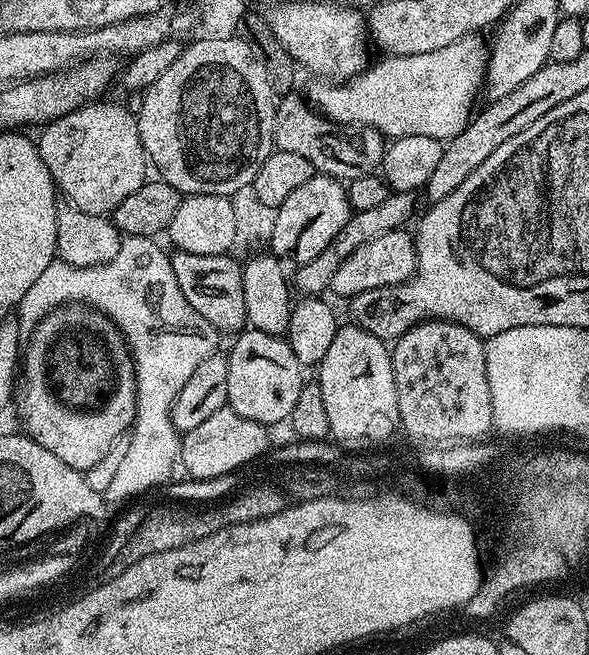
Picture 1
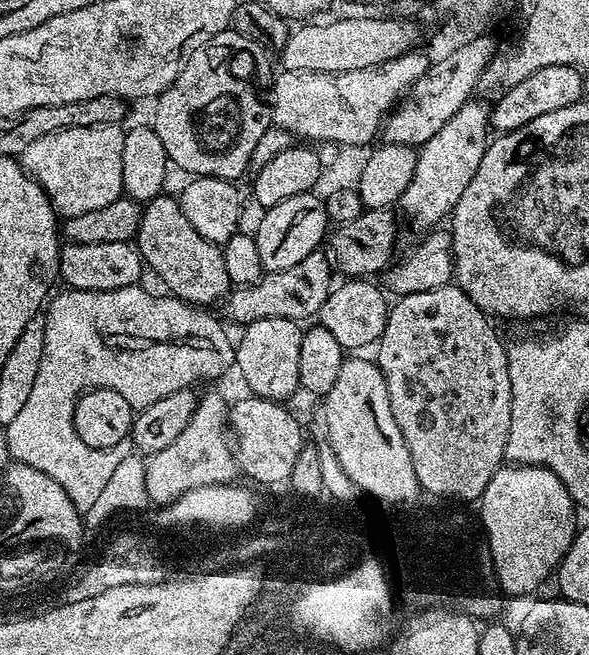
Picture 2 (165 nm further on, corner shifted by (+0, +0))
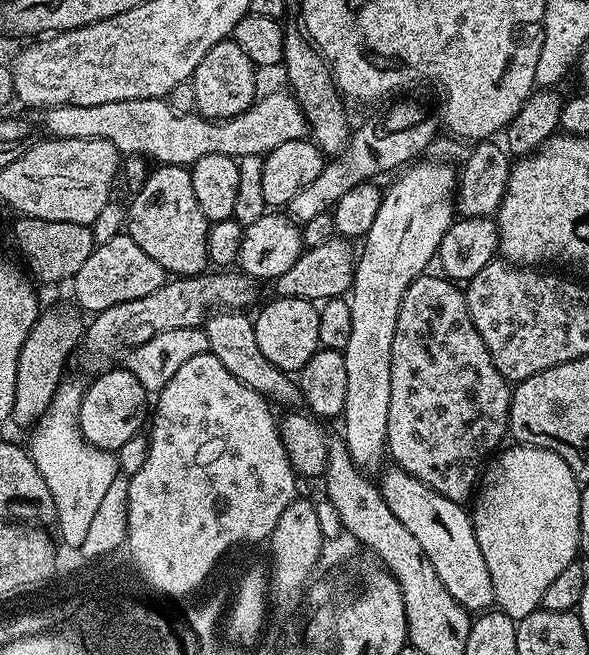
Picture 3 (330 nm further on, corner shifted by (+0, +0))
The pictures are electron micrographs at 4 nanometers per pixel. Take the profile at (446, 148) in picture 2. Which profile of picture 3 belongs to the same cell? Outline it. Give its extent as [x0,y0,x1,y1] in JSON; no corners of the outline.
[342,162,457,474]

